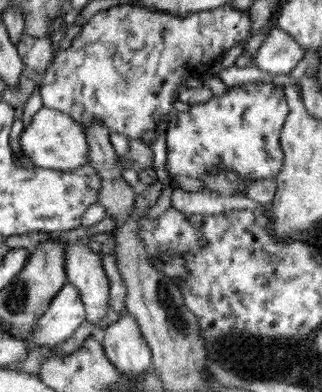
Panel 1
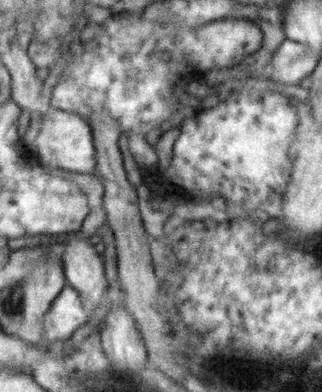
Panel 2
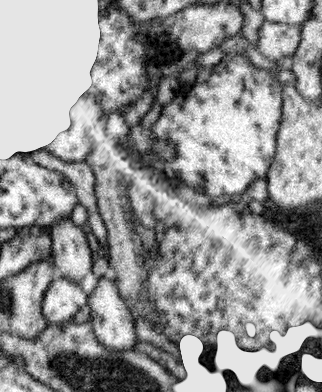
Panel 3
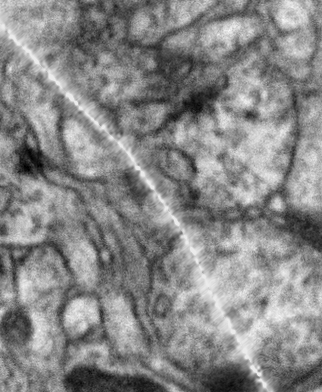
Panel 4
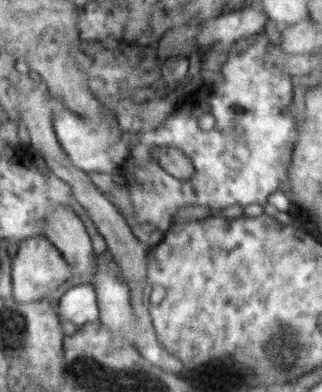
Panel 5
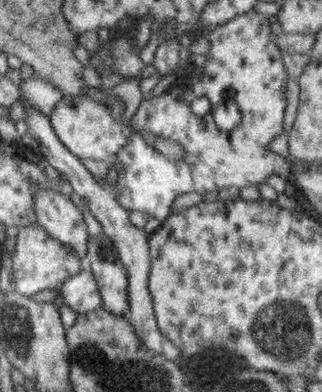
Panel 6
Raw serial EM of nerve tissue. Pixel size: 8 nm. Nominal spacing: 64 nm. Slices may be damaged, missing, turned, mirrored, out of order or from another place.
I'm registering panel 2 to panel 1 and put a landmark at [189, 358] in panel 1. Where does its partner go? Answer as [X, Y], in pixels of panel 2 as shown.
[185, 365]

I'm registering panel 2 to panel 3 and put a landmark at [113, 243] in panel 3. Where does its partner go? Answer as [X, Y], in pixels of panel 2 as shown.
[123, 254]

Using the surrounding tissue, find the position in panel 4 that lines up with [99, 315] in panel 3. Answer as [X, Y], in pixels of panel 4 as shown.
[115, 332]

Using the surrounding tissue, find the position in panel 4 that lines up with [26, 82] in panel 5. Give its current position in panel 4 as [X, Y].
[35, 89]

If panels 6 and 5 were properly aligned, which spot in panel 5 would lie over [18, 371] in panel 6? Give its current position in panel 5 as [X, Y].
[14, 380]

